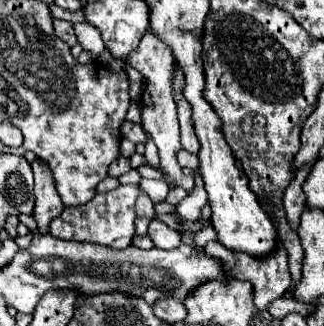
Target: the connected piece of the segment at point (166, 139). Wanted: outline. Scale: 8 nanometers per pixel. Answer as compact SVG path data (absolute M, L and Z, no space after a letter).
M151 29L143 35L139 47L127 57L127 65L135 67L143 79L145 79L145 91L141 95L143 99L143 111L141 111L141 127L143 131L153 139L157 145L159 157L161 157L161 167L165 169L165 181L169 187L177 185L187 189L189 193L193 191L193 177L187 177L183 169L177 163L177 151L183 149L180 141L180 127L177 121L177 105L173 101L173 91L171 91L171 73L173 73L173 53L167 43L163 43Z

